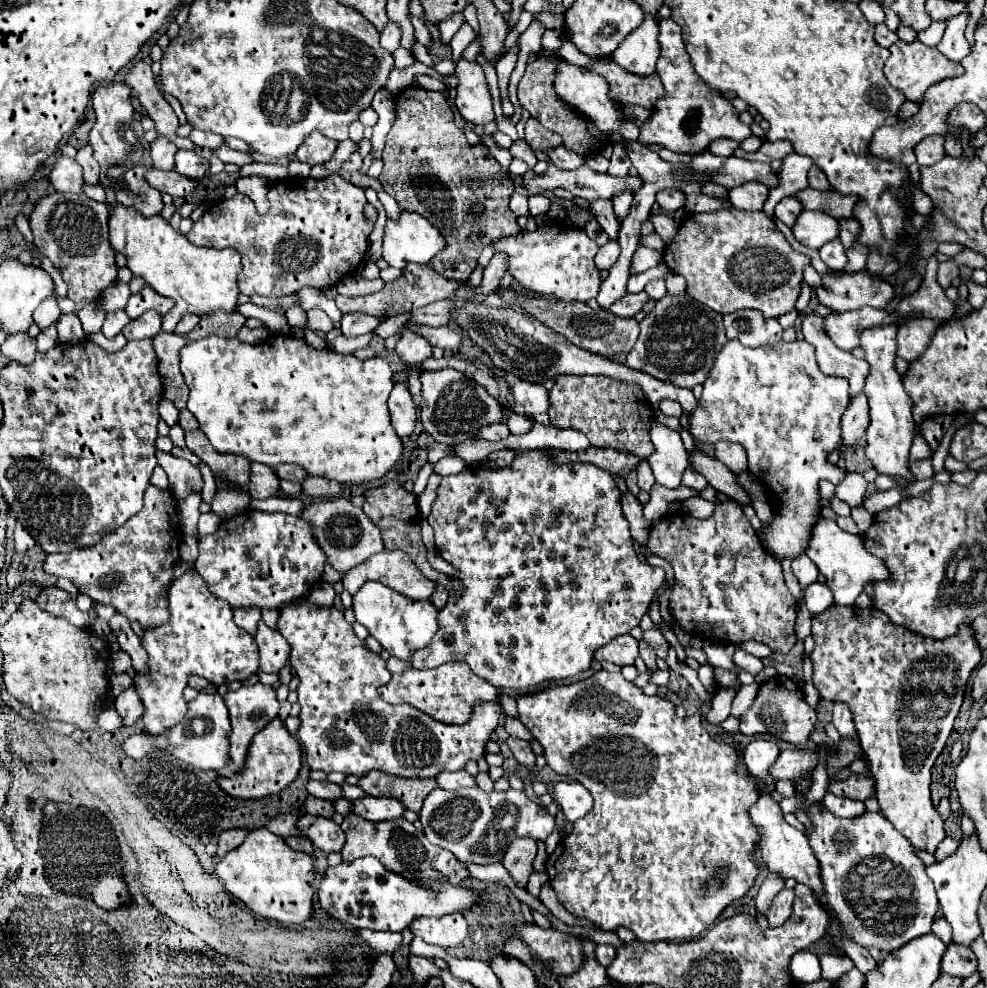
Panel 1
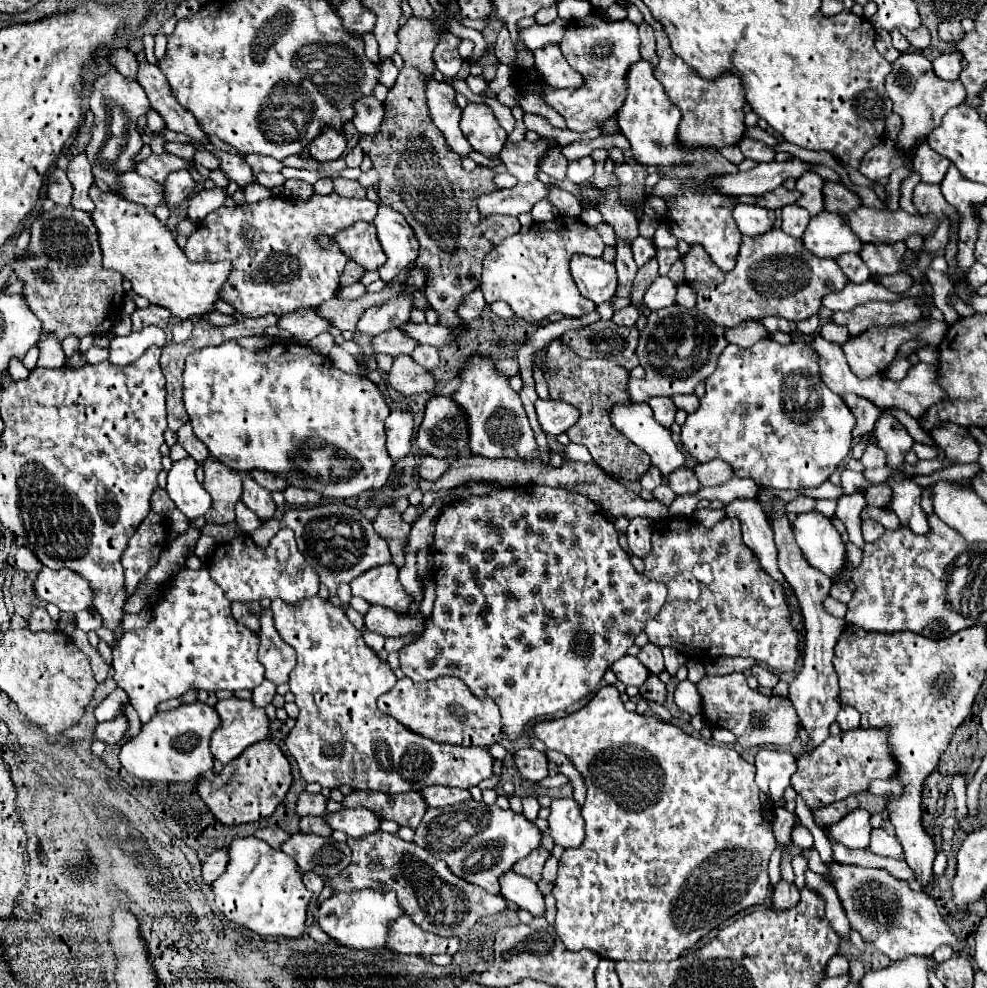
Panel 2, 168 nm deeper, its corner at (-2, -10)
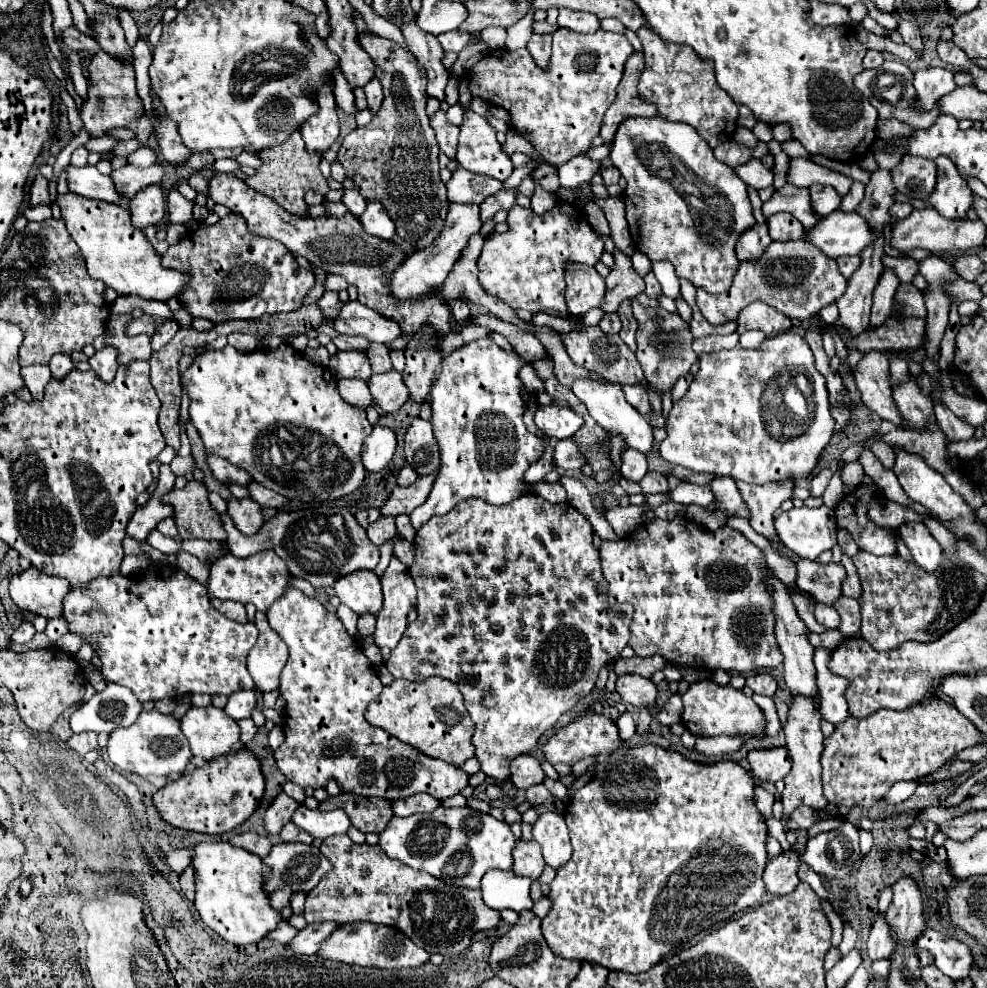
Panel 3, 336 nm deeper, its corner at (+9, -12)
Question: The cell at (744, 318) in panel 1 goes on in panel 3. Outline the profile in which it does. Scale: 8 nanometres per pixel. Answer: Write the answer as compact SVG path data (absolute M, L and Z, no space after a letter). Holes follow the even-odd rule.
M737 332L728 335L710 335L706 338L698 338L692 342L696 354L704 352L718 352L722 349L731 349L739 344L739 335Z

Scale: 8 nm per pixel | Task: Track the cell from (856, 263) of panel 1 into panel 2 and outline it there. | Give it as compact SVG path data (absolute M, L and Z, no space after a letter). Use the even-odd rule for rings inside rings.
M897 272L895 276L879 276L879 284L891 292L905 292L913 284L913 278L907 272Z

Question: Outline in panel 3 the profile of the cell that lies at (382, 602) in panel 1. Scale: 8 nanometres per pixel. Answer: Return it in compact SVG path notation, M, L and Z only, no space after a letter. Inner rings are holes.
M362 614L358 618L358 632L362 636L370 636L374 634L374 626L376 626L376 616L374 614Z

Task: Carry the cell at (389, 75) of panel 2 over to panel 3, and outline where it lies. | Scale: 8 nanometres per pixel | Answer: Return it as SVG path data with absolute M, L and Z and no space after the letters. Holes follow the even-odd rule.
M378 78L370 80L368 86L364 86L364 92L366 92L366 100L368 100L368 110L372 114L376 114L380 110L380 104L382 104L382 86L378 82Z

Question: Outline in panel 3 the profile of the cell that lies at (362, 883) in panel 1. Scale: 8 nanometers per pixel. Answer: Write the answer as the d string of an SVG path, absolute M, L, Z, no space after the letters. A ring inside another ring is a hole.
M322 922L322 924L312 924L306 926L304 930L300 930L294 940L288 944L288 948L294 954L316 954L320 944L330 936L330 932L336 928L338 924L334 922Z

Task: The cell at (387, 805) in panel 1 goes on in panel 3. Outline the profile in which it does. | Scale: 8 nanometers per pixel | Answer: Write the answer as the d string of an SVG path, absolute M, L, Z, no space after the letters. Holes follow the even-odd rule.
M304 804L292 814L292 822L306 830L312 838L326 840L334 834L346 834L350 828L350 820L346 812L334 810L334 812L322 812L322 810L308 810Z

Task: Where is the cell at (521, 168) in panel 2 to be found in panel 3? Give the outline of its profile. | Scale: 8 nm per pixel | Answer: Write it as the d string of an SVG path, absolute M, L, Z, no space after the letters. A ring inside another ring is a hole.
M508 130L508 134L506 134L506 144L502 146L504 148L504 152L506 154L514 154L514 152L524 152L524 154L528 154L530 158L537 158L537 160L544 162L545 159L534 150L533 146L530 146L524 138L520 138L514 130Z

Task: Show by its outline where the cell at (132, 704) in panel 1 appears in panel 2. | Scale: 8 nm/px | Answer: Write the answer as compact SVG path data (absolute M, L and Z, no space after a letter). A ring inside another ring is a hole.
M117 716L117 720L109 720L109 722L101 722L95 730L95 738L103 740L105 744L117 744L125 738L129 730L129 720L127 716Z

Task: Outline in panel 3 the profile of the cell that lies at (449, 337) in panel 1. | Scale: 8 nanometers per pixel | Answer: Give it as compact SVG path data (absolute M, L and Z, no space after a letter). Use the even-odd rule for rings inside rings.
M334 336L332 342L338 350L366 350L368 346L366 338L352 338L352 336Z

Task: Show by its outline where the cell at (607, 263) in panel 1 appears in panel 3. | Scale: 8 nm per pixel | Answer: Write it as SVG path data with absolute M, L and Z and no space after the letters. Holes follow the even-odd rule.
M570 264L566 272L566 306L574 316L598 308L604 296L604 278L590 266Z

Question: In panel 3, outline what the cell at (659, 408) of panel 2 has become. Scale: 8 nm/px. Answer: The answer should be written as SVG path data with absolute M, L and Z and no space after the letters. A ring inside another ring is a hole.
M634 384L634 386L622 386L626 400L642 414L646 416L650 412L650 400L648 400L648 392L642 384Z

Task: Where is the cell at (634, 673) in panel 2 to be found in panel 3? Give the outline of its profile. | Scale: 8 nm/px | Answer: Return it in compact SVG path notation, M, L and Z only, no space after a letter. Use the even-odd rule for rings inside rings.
M628 674L616 680L616 692L620 698L636 708L654 708L656 706L656 684L650 678Z

